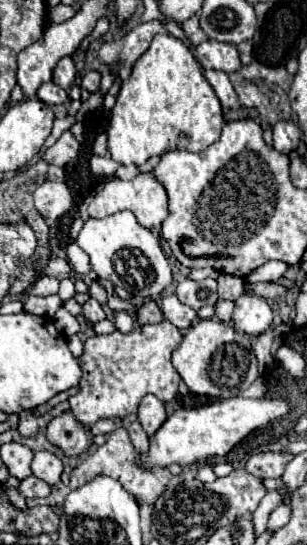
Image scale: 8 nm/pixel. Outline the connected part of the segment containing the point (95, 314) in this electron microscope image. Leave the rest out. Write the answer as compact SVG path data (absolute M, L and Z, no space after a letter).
M89 298L89 300L83 304L83 314L85 314L85 318L89 318L91 322L99 322L99 320L105 318L105 312L103 312L101 304L97 304L97 300L93 300L93 298Z

